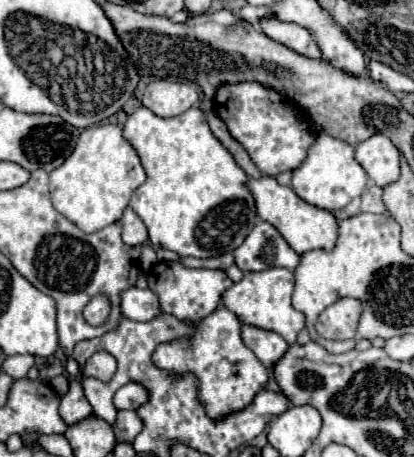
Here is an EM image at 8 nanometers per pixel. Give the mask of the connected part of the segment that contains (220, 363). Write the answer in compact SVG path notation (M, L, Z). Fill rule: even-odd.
M218 307L212 315L202 319L200 325L196 325L196 333L190 341L164 343L154 351L152 359L158 367L172 373L192 371L200 379L200 401L214 419L252 403L254 395L268 381L268 369L242 343L240 321L226 307Z

